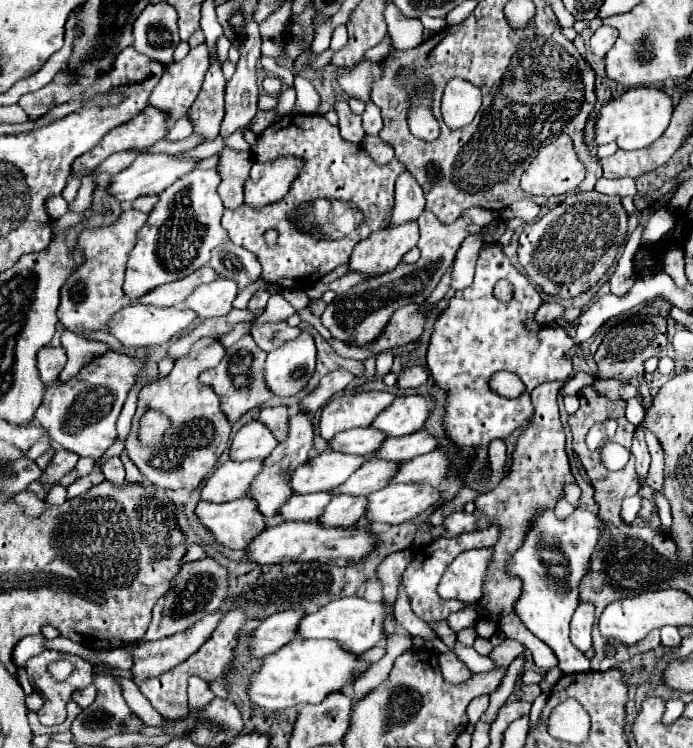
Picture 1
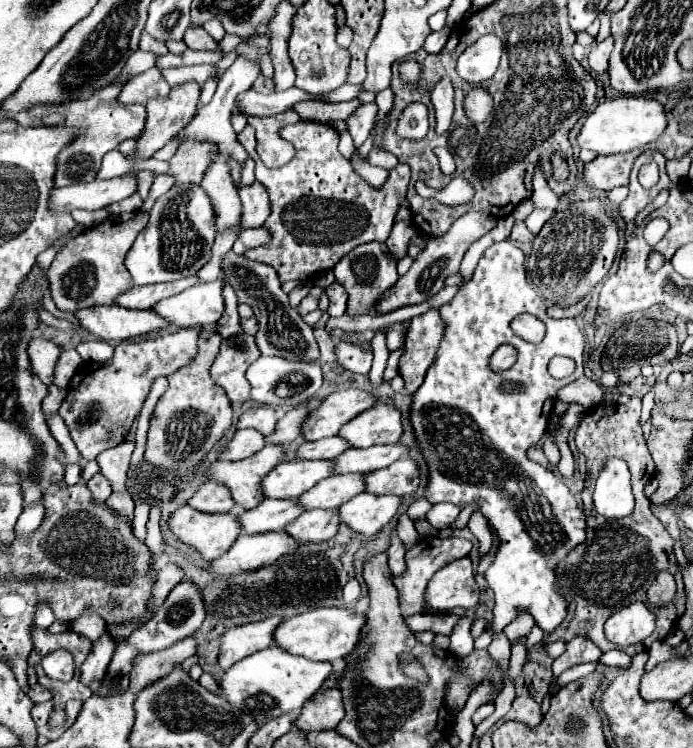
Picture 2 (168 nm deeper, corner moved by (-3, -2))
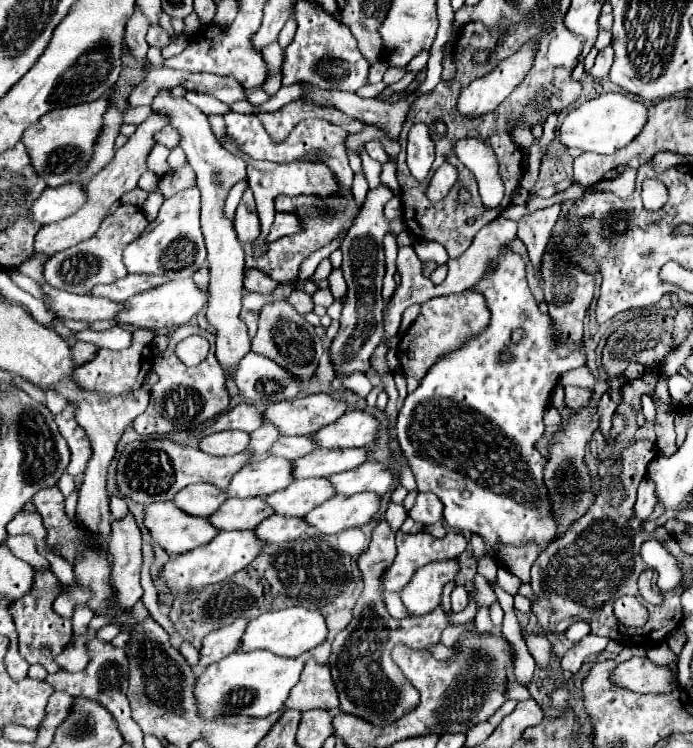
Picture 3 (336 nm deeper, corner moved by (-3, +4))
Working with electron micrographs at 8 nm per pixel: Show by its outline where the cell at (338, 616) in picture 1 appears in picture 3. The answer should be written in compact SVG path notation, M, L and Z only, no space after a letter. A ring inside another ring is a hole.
M290 607L290 609L270 611L270 613L264 613L264 615L252 619L246 625L238 651L266 649L280 657L298 657L298 655L308 653L310 649L318 647L320 643L324 643L326 635L328 635L328 629L326 629L326 621L320 611L308 611L304 607Z

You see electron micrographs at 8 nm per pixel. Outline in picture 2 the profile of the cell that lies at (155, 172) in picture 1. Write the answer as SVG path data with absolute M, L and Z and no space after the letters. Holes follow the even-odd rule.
M120 175L106 181L74 183L72 187L60 187L52 191L52 209L70 211L86 209L96 211L108 207L116 201L122 201L138 191L138 175Z

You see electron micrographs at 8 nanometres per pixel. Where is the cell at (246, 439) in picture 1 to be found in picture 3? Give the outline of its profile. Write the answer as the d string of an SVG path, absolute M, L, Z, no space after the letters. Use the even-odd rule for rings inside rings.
M220 431L208 437L202 437L198 447L208 455L226 457L226 455L236 455L246 451L248 441L250 441L250 435L244 431Z

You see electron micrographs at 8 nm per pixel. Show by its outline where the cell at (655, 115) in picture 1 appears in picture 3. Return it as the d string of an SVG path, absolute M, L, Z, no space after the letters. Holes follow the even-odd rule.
M602 93L596 99L590 99L582 103L578 109L564 115L560 125L560 143L566 147L576 147L582 151L594 151L594 153L614 153L628 145L636 133L644 127L644 121L648 121L648 109L642 105L642 101L624 95L624 93Z

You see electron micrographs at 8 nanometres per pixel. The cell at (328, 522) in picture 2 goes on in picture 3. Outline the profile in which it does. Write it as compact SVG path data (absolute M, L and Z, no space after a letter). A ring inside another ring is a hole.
M274 513L254 529L254 535L264 543L286 543L298 539L306 529L308 527L304 525L304 519L280 517Z

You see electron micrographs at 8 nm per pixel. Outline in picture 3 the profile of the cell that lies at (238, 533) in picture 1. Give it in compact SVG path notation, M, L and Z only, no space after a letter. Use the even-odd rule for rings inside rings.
M172 501L146 505L144 525L152 541L174 555L196 549L196 545L206 545L210 537L216 537L218 533L218 529L208 525L208 517L186 517L186 513L180 513Z

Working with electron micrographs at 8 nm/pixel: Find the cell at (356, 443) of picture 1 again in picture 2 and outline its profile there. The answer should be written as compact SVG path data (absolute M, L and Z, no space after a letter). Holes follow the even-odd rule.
M334 435L334 437L328 437L328 439L304 443L298 449L298 457L300 459L336 459L338 455L342 455L350 447L352 445L346 439L342 439L340 435Z

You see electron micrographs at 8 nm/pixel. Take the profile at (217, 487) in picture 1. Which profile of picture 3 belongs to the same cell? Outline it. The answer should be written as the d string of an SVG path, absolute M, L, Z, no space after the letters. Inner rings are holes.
M196 483L180 489L180 493L176 493L172 501L178 509L182 509L188 515L208 517L224 503L224 499L226 493L222 489L216 489L216 485Z

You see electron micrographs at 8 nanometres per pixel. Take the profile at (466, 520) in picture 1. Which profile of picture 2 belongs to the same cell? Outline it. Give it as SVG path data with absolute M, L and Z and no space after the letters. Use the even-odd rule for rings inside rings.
M438 503L434 505L434 509L428 513L428 523L436 529L446 529L450 525L454 525L454 521L458 519L460 509L456 505L448 505L448 503Z

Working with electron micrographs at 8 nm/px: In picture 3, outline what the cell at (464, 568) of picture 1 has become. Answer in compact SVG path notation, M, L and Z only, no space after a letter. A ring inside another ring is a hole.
M436 561L420 567L410 583L400 591L400 599L412 617L420 617L436 609L440 603L442 587L448 581L454 581L458 573L458 561Z

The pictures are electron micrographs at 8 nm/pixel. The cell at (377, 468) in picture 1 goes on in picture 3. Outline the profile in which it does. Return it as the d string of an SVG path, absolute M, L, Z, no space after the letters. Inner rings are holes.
M304 479L292 481L286 489L268 495L266 503L280 515L304 517L304 513L312 511L332 495L332 485L328 485L326 479Z

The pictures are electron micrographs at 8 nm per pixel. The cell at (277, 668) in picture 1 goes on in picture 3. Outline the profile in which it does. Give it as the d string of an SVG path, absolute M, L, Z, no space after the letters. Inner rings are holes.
M268 651L232 653L222 661L208 665L196 677L194 697L198 713L206 721L216 721L220 717L230 717L230 715L268 717L270 713L284 709L284 701L288 699L290 689L300 679L302 669L304 669L302 659L276 657Z

